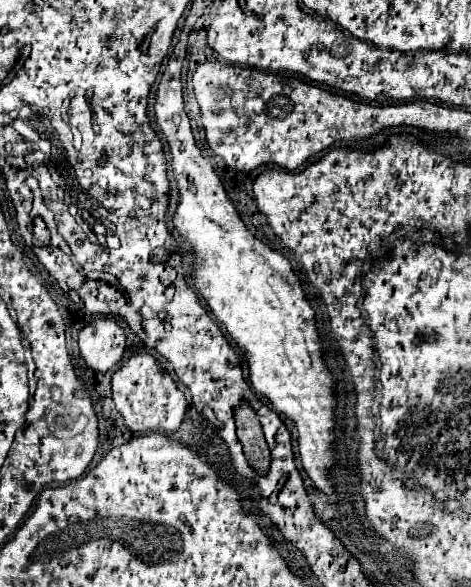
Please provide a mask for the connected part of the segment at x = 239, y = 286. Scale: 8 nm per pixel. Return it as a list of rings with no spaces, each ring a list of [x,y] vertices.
[[[185,29],[179,35],[166,70],[161,75],[153,105],[155,121],[169,145],[171,167],[179,189],[173,227],[193,247],[193,285],[205,297],[215,317],[225,325],[231,339],[245,351],[253,389],[265,395],[275,411],[281,411],[295,423],[303,469],[323,493],[333,495],[331,483],[327,481],[327,469],[333,465],[331,443],[335,399],[331,397],[331,385],[335,385],[335,381],[321,359],[323,351],[315,329],[315,313],[307,303],[289,261],[247,231],[235,211],[235,205],[227,197],[221,179],[203,157],[208,145],[200,108],[193,89],[188,86],[182,90],[180,79],[187,33],[189,31]]]

